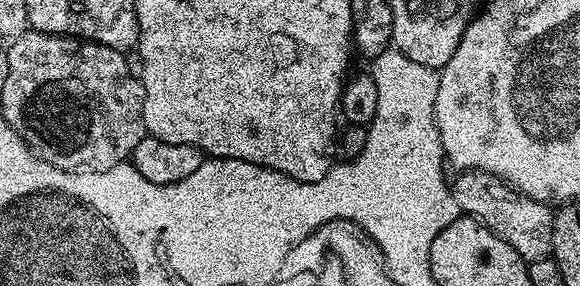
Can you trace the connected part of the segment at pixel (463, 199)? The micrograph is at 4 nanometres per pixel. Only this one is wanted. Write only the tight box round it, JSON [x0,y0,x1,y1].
[451,169,554,263]

